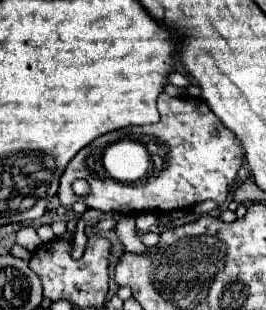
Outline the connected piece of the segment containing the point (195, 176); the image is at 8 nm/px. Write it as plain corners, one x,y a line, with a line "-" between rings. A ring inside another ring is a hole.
167,93
159,95
159,113
161,121
155,125
145,127
127,127
119,129
115,133
107,133
95,143
89,143
83,151
71,159
65,173
61,175
61,185
57,191
59,201
69,207
79,197
73,193
71,185
77,179
85,179
91,187
91,193
83,197
81,201
87,203
87,207
103,211
103,213
123,213
123,215
139,215
139,213
161,213
161,211
173,211
173,209
189,209
197,205
199,201
213,199
217,203
223,203
229,195
229,185
235,179
239,167
243,165
243,147
239,139
217,119
217,115
207,107
203,99
195,97
169,97
-
121,137
151,137
161,145
161,159
153,159
153,169
145,182
124,184
111,179
101,163
103,151
119,141

